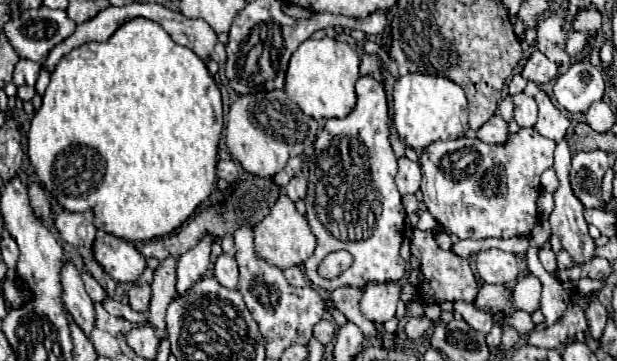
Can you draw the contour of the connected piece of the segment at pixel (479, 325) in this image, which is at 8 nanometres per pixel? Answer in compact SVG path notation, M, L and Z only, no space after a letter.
M454 302L454 310L464 318L464 322L468 322L476 332L482 332L482 334L488 334L494 326L494 320L492 320L492 314L484 312L484 310L478 310L474 304L468 304L468 302Z

